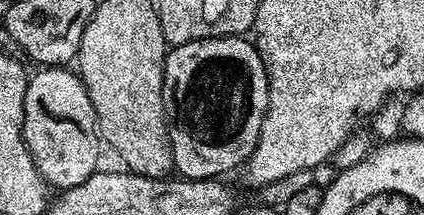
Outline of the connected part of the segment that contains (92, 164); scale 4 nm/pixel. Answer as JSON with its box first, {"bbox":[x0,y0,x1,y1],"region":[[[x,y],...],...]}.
{"bbox":[24,66,102,190],"region":[[[44,66],[33,71],[28,77],[26,86],[26,102],[24,103],[24,141],[34,158],[34,166],[42,174],[42,178],[53,189],[63,190],[82,186],[86,178],[90,178],[101,167],[100,146],[102,139],[99,122],[96,121],[94,104],[90,94],[79,75],[68,66]]]}

